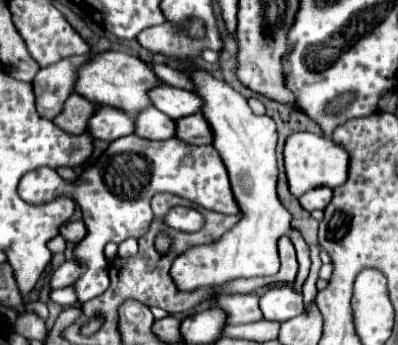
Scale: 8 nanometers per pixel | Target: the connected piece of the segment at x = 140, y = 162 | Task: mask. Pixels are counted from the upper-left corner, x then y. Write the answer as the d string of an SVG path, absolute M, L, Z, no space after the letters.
M134 134L112 140L110 146L88 166L82 174L66 182L52 168L36 168L26 172L18 184L18 194L30 204L46 204L58 196L68 196L74 200L84 216L88 236L76 246L74 254L80 262L86 264L86 272L80 276L76 286L76 296L80 302L100 296L108 288L108 264L104 256L104 246L108 242L124 242L126 238L142 238L152 220L150 198L156 192L172 192L182 198L192 200L194 204L222 212L222 214L240 214L238 204L230 190L230 180L226 166L214 146L194 146L178 138L170 140L146 140Z

